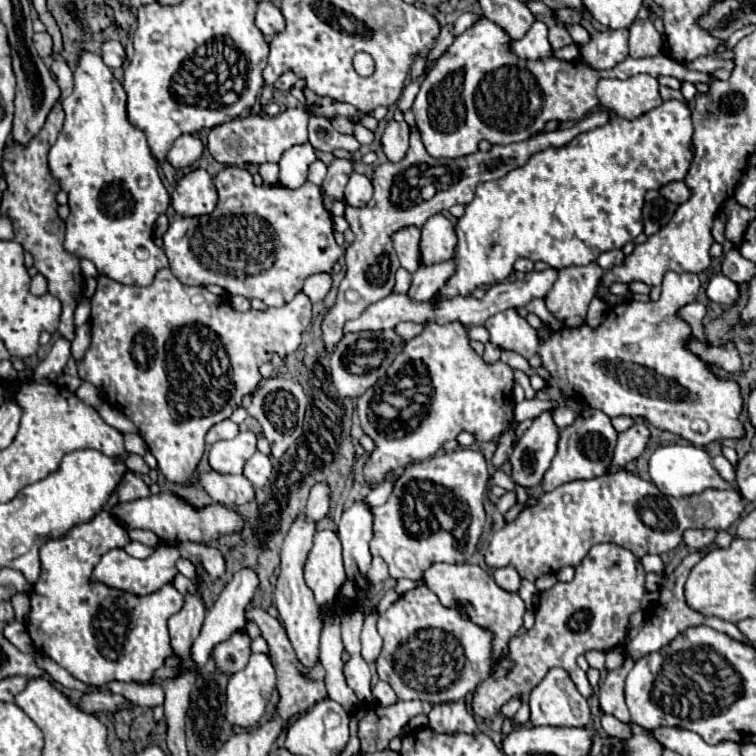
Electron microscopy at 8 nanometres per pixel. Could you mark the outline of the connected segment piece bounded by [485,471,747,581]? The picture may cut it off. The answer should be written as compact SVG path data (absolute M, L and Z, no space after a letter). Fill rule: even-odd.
M617 471L607 473L593 479L583 481L571 481L561 487L557 487L551 493L545 493L539 497L539 501L533 507L527 507L519 513L519 517L511 523L505 523L503 529L499 529L485 551L485 563L491 569L497 567L515 567L517 573L523 579L535 581L541 575L557 573L561 567L577 567L583 557L589 553L593 545L599 543L615 543L625 549L629 549L633 555L643 557L645 553L665 553L675 549L681 543L681 535L685 529L727 529L733 521L739 519L741 511L745 509L745 499L741 497L739 489L727 489L727 491L715 491L707 489L699 495L691 497L665 497L651 481L643 481L639 475L633 475L629 471ZM563 495L571 495L571 501L565 503Z

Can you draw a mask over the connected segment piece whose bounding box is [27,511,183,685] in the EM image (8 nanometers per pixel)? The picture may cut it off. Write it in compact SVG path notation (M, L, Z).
M101 511L91 521L69 529L65 537L49 539L39 549L41 575L31 589L31 615L27 621L27 631L37 651L51 657L73 677L89 685L105 685L113 679L139 683L149 681L149 677L153 677L153 673L173 653L167 619L183 607L183 595L173 585L165 585L163 589L147 597L137 597L131 593L123 593L119 589L109 589L105 585L93 585L89 581L93 568L105 551L113 547L125 547L127 543L129 543L127 531L109 513Z

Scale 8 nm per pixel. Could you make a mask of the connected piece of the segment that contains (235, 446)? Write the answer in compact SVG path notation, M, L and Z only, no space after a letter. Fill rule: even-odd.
M241 431L231 441L217 441L209 451L211 469L219 473L243 473L245 461L257 451L257 437L251 431Z

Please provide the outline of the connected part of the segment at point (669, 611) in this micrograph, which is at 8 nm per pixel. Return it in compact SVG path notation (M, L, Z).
M691 553L691 555L687 555L687 557L681 561L681 565L679 565L673 573L665 575L663 585L661 585L661 597L659 597L659 601L655 603L655 607L653 607L651 611L647 611L647 619L645 619L643 629L641 629L635 637L631 637L631 639L625 643L625 651L627 651L627 655L629 655L633 661L641 659L641 657L647 655L647 653L659 651L659 649L665 647L669 641L673 641L677 635L681 635L687 627L699 627L699 625L713 627L715 631L727 633L727 635L729 635L731 639L735 639L735 641L749 643L749 641L745 639L745 635L737 629L737 625L733 625L733 623L729 623L729 621L723 621L723 619L717 619L717 617L703 617L701 613L697 613L697 611L693 611L693 609L687 607L685 595L683 595L683 585L685 585L685 579L687 579L691 567L693 567L701 557L703 557L701 553Z

